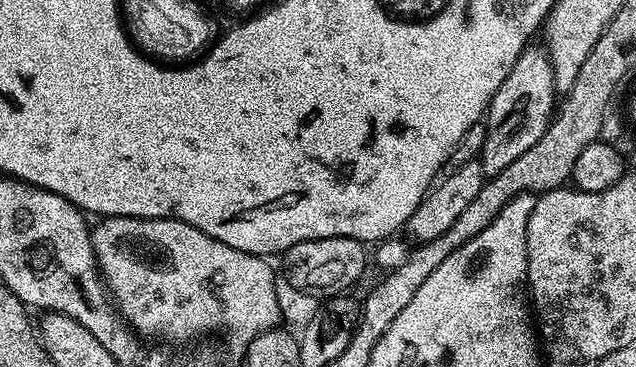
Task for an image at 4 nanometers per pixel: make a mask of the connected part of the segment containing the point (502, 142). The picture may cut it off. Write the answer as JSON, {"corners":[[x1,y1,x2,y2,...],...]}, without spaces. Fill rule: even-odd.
{"corners":[[535,47,524,48,517,58,514,70,504,78,499,89,493,94,485,113,487,133,481,153,484,177,501,174,505,166,521,158,521,154,525,154,529,146,535,145,547,133,547,127,552,122,553,113,557,108,553,66,547,56,546,47]]}

